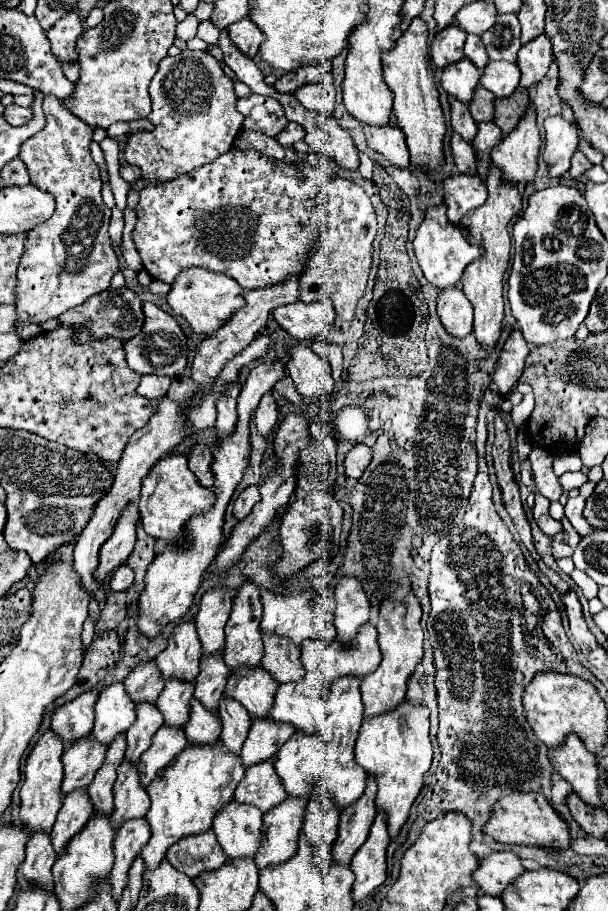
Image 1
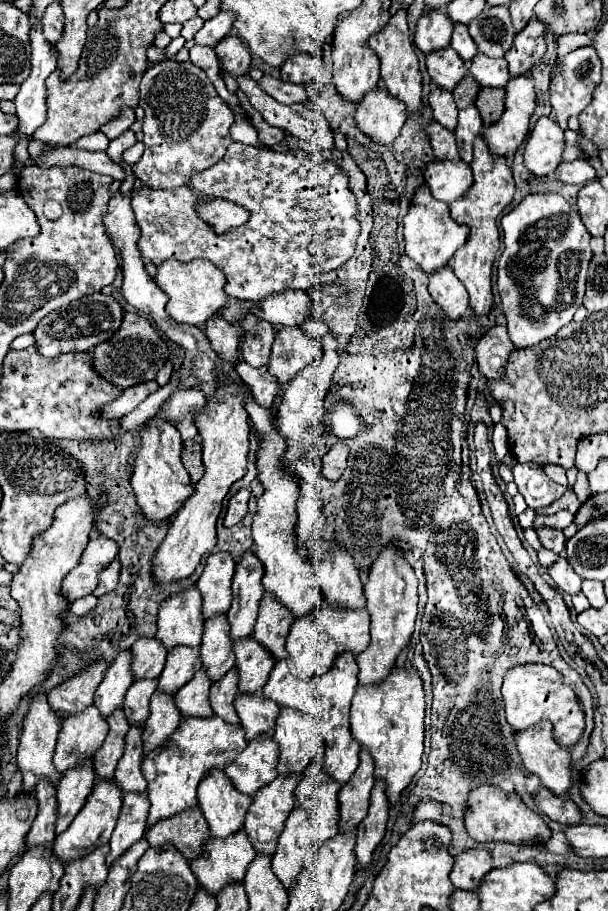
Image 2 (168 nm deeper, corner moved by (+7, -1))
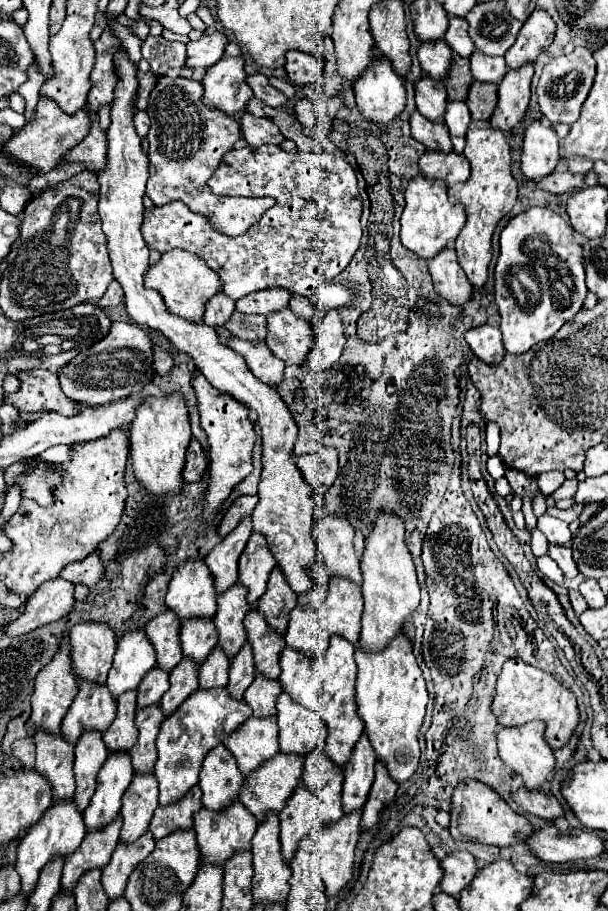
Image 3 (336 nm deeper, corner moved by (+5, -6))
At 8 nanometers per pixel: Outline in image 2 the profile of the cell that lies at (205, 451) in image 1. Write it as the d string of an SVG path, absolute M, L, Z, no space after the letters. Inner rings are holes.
M184 441L182 449L182 463L190 473L192 483L198 483L204 475L204 465L202 465L202 447L198 441Z

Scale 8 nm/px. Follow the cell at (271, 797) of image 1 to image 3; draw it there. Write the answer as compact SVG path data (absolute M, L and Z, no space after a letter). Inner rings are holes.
M250 716L228 740L226 740L226 748L230 750L230 754L234 756L240 772L250 778L250 774L262 766L262 762L274 758L278 752L280 752L280 746L278 746L278 724L276 724L276 718L254 718Z

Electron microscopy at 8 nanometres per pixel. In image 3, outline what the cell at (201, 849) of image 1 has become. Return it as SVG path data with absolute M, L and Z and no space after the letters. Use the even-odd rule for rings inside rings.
M194 786L190 794L186 794L186 798L182 798L180 802L172 806L158 806L150 822L150 832L154 840L160 840L176 830L192 830L194 814L198 808L202 808L200 798L202 798L202 792L198 786Z

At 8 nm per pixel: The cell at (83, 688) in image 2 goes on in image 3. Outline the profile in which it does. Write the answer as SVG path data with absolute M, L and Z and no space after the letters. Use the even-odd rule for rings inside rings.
M84 622L70 630L70 660L78 680L106 684L114 650L116 638L106 624Z

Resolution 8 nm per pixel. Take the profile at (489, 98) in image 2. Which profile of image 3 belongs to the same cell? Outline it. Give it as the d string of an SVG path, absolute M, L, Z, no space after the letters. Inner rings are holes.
M474 82L470 86L466 106L470 108L472 120L490 120L494 106L498 102L498 90L496 84L486 84L486 82Z

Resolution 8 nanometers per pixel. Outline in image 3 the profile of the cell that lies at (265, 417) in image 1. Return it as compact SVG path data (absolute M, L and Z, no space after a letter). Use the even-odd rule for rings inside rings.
M236 336L230 338L228 346L240 354L248 366L248 370L260 378L264 384L268 386L278 386L282 382L282 372L284 372L284 362L274 358L270 354L270 350L264 344L254 344L254 342L246 342L240 340Z

